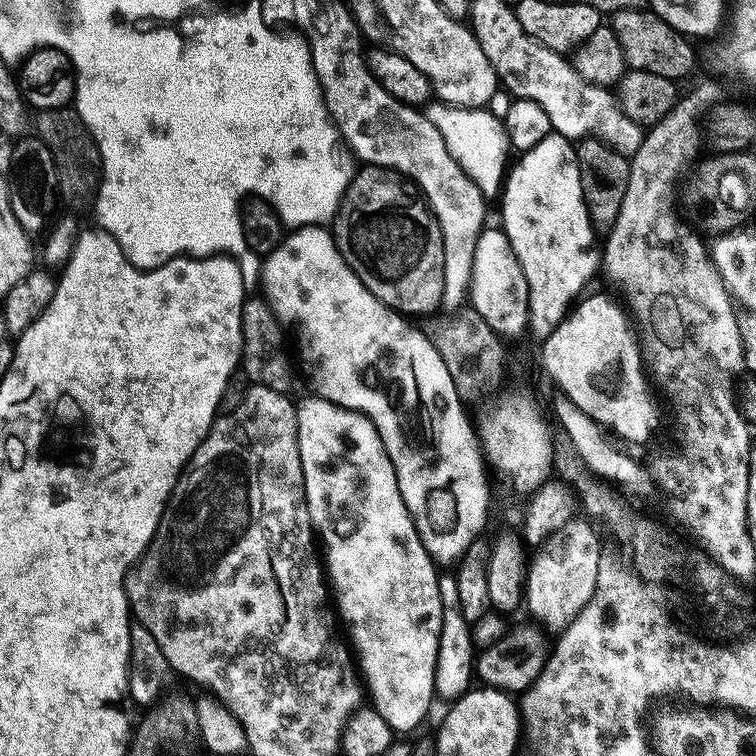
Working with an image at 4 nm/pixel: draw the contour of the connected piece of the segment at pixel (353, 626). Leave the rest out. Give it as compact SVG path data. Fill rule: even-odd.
M315 394L309 395L309 397L309 400L299 401L296 404L298 454L302 458L306 506L310 510L312 526L318 533L319 539L320 536L324 539L322 552L326 557L326 576L335 592L334 604L338 609L339 619L343 623L344 620L348 623L349 633L347 632L347 635L350 637L351 647L358 653L358 668L362 673L362 680L366 685L367 695L368 692L372 695L371 707L389 723L393 733L408 732L411 728L416 728L423 722L424 715L427 714L428 707L431 706L432 698L434 699L436 691L436 659L438 658L439 632L442 630L443 620L442 598L439 597L438 568L427 550L422 546L422 542L418 538L418 530L412 521L412 516L406 510L406 502L402 502L402 494L398 490L398 478L394 474L394 466L382 446L382 438L378 438L376 428L360 412L343 408Z

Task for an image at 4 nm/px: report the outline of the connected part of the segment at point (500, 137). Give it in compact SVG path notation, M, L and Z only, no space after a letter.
M432 102L427 105L426 115L434 122L434 130L442 134L446 150L466 170L486 198L499 197L506 179L506 165L509 163L510 145L502 120L484 108L455 108L453 104Z

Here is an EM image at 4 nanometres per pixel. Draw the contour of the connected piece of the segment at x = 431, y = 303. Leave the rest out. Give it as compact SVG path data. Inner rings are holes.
M364 166L352 176L335 216L330 221L342 258L351 261L352 240L356 252L368 264L352 264L354 274L388 308L408 318L424 316L444 299L444 251L442 230L421 193L391 168Z

